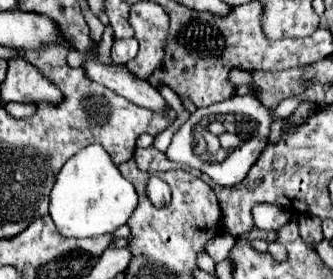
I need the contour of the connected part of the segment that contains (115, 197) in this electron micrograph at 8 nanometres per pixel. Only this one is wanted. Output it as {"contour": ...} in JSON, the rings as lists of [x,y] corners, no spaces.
{"contour":[[[88,145],[66,161],[58,173],[50,193],[50,215],[64,237],[94,237],[114,233],[118,227],[126,225],[136,203],[134,185],[122,177],[108,153],[100,145]]]}

